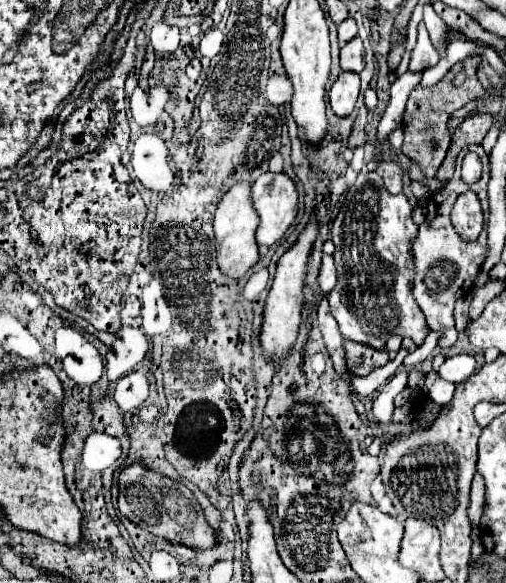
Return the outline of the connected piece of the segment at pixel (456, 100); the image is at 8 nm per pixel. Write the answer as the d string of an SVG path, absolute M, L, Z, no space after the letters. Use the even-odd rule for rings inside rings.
M466 59L461 63L462 72L466 75L464 83L457 88L457 90L444 90L444 78L432 86L432 88L420 88L416 86L414 88L414 96L408 98L406 102L406 112L404 112L404 144L402 144L402 152L416 160L424 172L426 178L434 178L436 176L436 170L440 168L444 156L446 156L446 150L450 146L450 134L448 134L448 118L454 110L462 108L464 104L468 104L474 98L478 96L484 96L486 90L483 88L477 78L477 67L472 60ZM432 140L436 140L436 146L432 146Z

